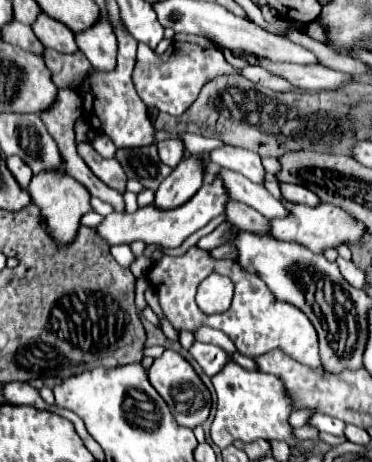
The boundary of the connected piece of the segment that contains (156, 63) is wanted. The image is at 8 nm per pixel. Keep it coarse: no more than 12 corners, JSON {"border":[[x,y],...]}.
{"border":[[137,47],[133,83],[147,107],[181,115],[201,87],[235,73],[221,51]]}

